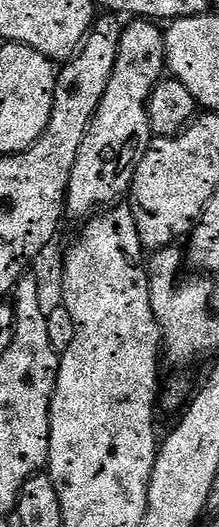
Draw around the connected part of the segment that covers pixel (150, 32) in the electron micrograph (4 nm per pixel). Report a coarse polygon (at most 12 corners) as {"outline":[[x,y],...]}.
{"outline":[[121,28],[106,95],[78,147],[66,213],[129,192],[154,134],[165,30]]}

